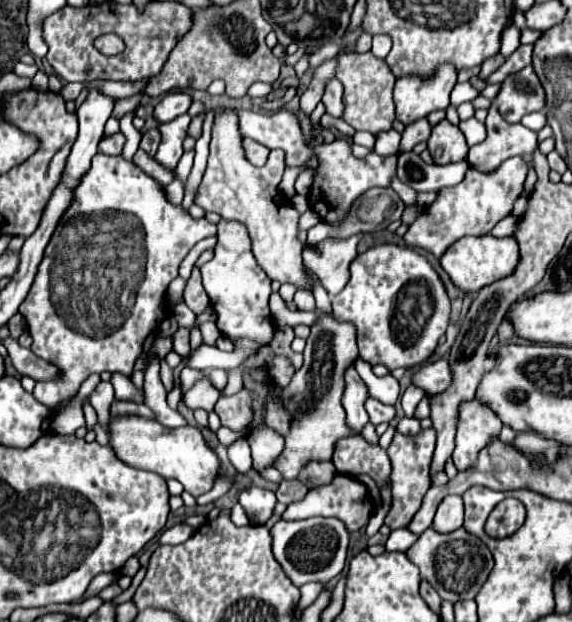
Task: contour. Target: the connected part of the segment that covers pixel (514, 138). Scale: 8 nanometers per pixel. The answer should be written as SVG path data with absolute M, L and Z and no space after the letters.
M491 102L485 126L487 138L481 144L471 146L467 156L467 162L473 168L489 172L511 156L521 156L529 162L529 166L533 166L533 152L539 146L537 134L533 130L527 130L523 124L505 122L495 102Z

